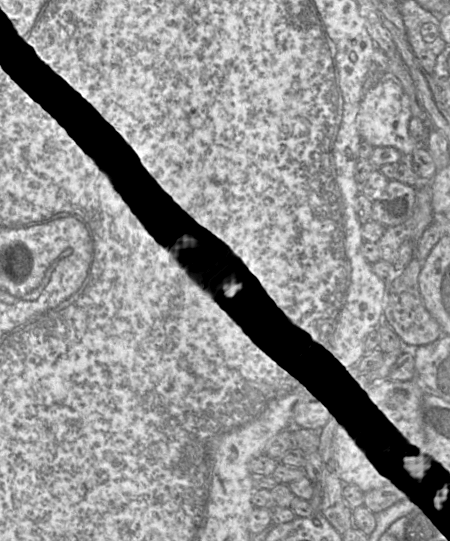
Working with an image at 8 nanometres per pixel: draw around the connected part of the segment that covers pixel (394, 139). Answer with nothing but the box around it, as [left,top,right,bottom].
[357,77,424,155]

